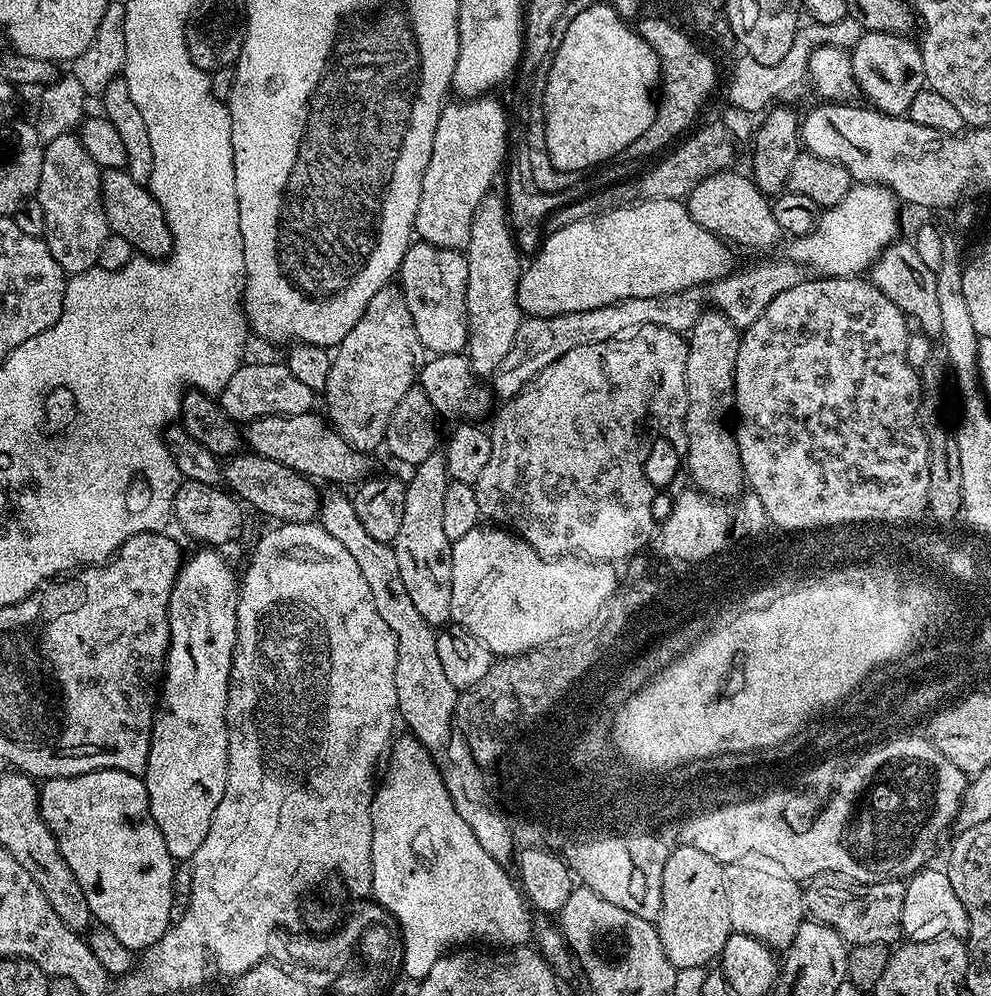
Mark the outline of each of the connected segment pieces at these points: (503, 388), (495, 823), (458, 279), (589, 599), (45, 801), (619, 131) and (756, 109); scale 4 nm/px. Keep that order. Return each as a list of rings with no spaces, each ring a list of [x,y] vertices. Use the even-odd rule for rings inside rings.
[[[787,258],[776,260],[770,264],[758,264],[754,268],[734,270],[721,280],[710,284],[697,284],[695,288],[678,290],[674,294],[655,296],[654,298],[626,298],[617,304],[607,304],[594,310],[582,310],[557,316],[534,316],[521,319],[520,329],[514,338],[514,346],[510,346],[510,354],[498,366],[496,375],[491,377],[490,388],[501,401],[511,400],[550,362],[562,358],[566,350],[574,350],[574,346],[586,346],[608,340],[619,340],[621,336],[631,333],[642,326],[658,326],[671,332],[691,333],[701,314],[715,310],[726,314],[730,322],[741,330],[748,328],[782,294],[782,290],[790,290],[790,286],[798,286],[806,278],[806,272],[799,264]]]
[[[330,490],[334,492],[324,492],[320,498],[320,515],[318,523],[337,540],[341,546],[353,556],[354,562],[358,562],[358,570],[362,570],[362,578],[366,578],[366,586],[370,586],[370,594],[374,594],[374,607],[382,617],[382,622],[390,626],[390,630],[396,639],[398,646],[398,666],[394,666],[394,686],[398,694],[398,716],[401,721],[408,723],[407,731],[415,736],[429,752],[433,753],[438,761],[440,775],[444,777],[444,785],[462,818],[466,818],[466,826],[474,830],[474,838],[478,838],[478,843],[482,845],[482,850],[490,854],[495,860],[508,862],[513,859],[514,847],[512,848],[512,836],[514,829],[506,819],[503,811],[497,810],[489,801],[485,800],[482,794],[478,794],[477,787],[480,779],[477,777],[476,768],[472,767],[472,760],[469,760],[468,753],[472,750],[467,743],[452,744],[452,728],[454,732],[454,713],[456,711],[456,697],[458,690],[450,686],[450,681],[446,679],[446,674],[442,671],[442,661],[438,659],[438,642],[436,641],[437,629],[418,614],[414,606],[414,601],[410,599],[410,594],[406,591],[406,586],[402,582],[402,573],[398,567],[398,554],[394,554],[391,544],[378,542],[378,538],[373,538],[362,527],[362,522],[358,519],[358,512],[352,505],[352,496],[344,493],[344,490]]]
[[[423,242],[413,243],[406,250],[398,273],[398,287],[406,298],[406,306],[410,306],[414,330],[418,330],[418,338],[429,353],[445,356],[455,352],[463,353],[467,349],[467,277],[468,258],[463,251],[455,252]]]
[[[478,526],[474,530],[470,530],[470,534],[466,534],[452,542],[451,623],[463,628],[465,632],[469,632],[474,638],[478,638],[478,642],[482,642],[492,651],[493,657],[516,656],[520,652],[528,652],[534,647],[542,646],[542,642],[548,640],[548,636],[552,637],[560,632],[568,632],[568,628],[580,628],[580,624],[584,624],[584,620],[589,620],[592,617],[592,612],[596,612],[596,608],[600,608],[600,600],[604,600],[604,596],[608,596],[608,588],[612,588],[612,584],[617,578],[617,569],[613,565],[603,564],[602,562],[572,564],[572,560],[564,560],[564,564],[544,564],[544,559],[515,532],[503,526]]]
[[[98,770],[77,776],[59,776],[53,780],[44,780],[39,785],[40,813],[50,826],[62,850],[66,866],[74,874],[82,894],[86,894],[86,906],[90,906],[96,924],[106,926],[122,942],[122,946],[133,950],[150,947],[162,934],[166,934],[168,925],[173,923],[172,883],[176,872],[172,869],[174,857],[166,850],[162,830],[150,814],[150,802],[146,794],[143,779],[122,770]]]
[[[604,3],[591,6],[590,9],[583,11],[567,29],[562,44],[556,52],[552,53],[552,63],[548,65],[548,81],[544,91],[544,143],[546,144],[546,150],[549,152],[550,162],[560,171],[577,174],[577,172],[586,171],[587,168],[588,172],[597,166],[615,161],[621,154],[627,153],[630,145],[638,142],[638,138],[642,138],[642,134],[646,134],[646,130],[650,130],[650,122],[654,122],[658,103],[656,95],[660,83],[660,59],[658,54],[634,31],[633,25],[627,19],[620,17],[610,5]]]
[[[850,15],[836,23],[814,24],[806,22],[795,32],[793,45],[790,46],[789,53],[774,66],[764,66],[760,62],[756,62],[754,58],[747,56],[747,54],[741,55],[741,59],[732,70],[728,86],[729,105],[753,114],[761,113],[775,101],[773,98],[788,91],[802,78],[807,77],[808,62],[815,48],[829,47],[848,50],[859,42],[861,35],[860,23]]]

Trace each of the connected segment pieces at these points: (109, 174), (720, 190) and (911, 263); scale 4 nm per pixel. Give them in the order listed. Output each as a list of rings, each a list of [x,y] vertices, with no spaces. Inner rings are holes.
[[[109,168],[102,176],[102,195],[108,226],[115,235],[126,238],[126,242],[130,242],[139,255],[149,256],[152,260],[163,260],[172,255],[174,251],[173,236],[170,234],[170,226],[166,222],[166,214],[159,202],[152,197],[149,188],[134,182],[134,178],[130,178],[130,174],[124,168]]]
[[[735,170],[711,173],[694,186],[686,199],[690,218],[706,230],[737,249],[749,248],[752,252],[764,252],[782,240],[782,233],[774,218],[772,200],[763,196],[751,175]]]
[[[893,242],[884,253],[879,256],[870,269],[870,279],[898,310],[902,310],[913,325],[916,324],[928,336],[939,338],[942,334],[942,317],[940,304],[938,303],[938,282],[936,274],[930,270],[930,266],[922,263],[915,243],[900,244]]]

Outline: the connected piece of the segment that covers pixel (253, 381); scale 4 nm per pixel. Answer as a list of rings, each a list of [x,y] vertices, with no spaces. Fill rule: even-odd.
[[[245,362],[240,369],[226,382],[224,389],[218,393],[220,409],[237,422],[247,422],[266,418],[267,416],[293,416],[313,411],[312,403],[318,400],[317,393],[306,382],[290,374],[287,363],[251,364]]]

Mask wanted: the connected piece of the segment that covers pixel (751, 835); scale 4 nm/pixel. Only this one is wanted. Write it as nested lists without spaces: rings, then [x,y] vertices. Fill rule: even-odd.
[[[908,734],[884,740],[888,748],[882,748],[861,760],[858,768],[853,769],[843,780],[841,793],[834,799],[833,804],[829,805],[821,824],[813,826],[804,835],[793,836],[789,827],[784,827],[778,799],[745,804],[740,798],[735,802],[728,802],[732,804],[714,807],[713,816],[700,817],[699,820],[692,820],[692,823],[679,828],[679,843],[694,846],[694,850],[703,850],[705,854],[710,854],[710,858],[723,865],[740,858],[740,853],[755,849],[765,856],[775,857],[775,860],[779,860],[788,870],[790,878],[801,882],[820,878],[825,874],[858,884],[911,877],[931,861],[928,859],[935,854],[944,831],[950,826],[953,827],[956,815],[960,812],[960,803],[964,801],[969,777],[962,770],[958,770],[958,766],[954,766],[954,762],[950,762],[946,754],[937,750],[931,740],[923,735],[904,735]]]

